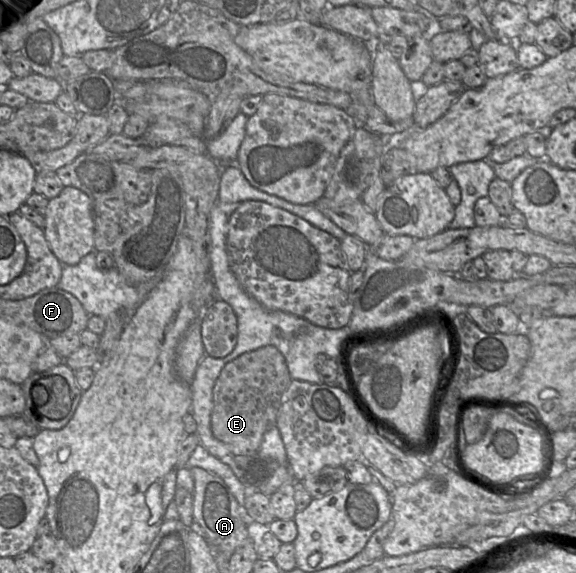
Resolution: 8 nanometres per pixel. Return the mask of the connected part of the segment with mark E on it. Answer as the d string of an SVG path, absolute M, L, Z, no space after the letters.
M273 346L242 354L224 366L213 388L211 430L218 440L229 447L231 456L256 455L265 433L276 425L282 397L291 381L284 356Z

